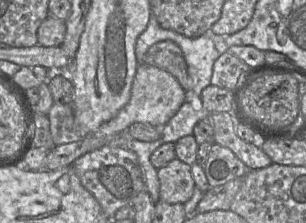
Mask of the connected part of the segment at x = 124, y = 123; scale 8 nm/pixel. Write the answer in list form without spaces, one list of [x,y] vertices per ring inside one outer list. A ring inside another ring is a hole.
[[[140,63],[136,69],[130,99],[127,104],[112,119],[88,135],[92,137],[114,137],[121,132],[125,132],[130,125],[136,122],[163,127],[177,113],[185,101],[186,91],[172,74],[147,63]]]

